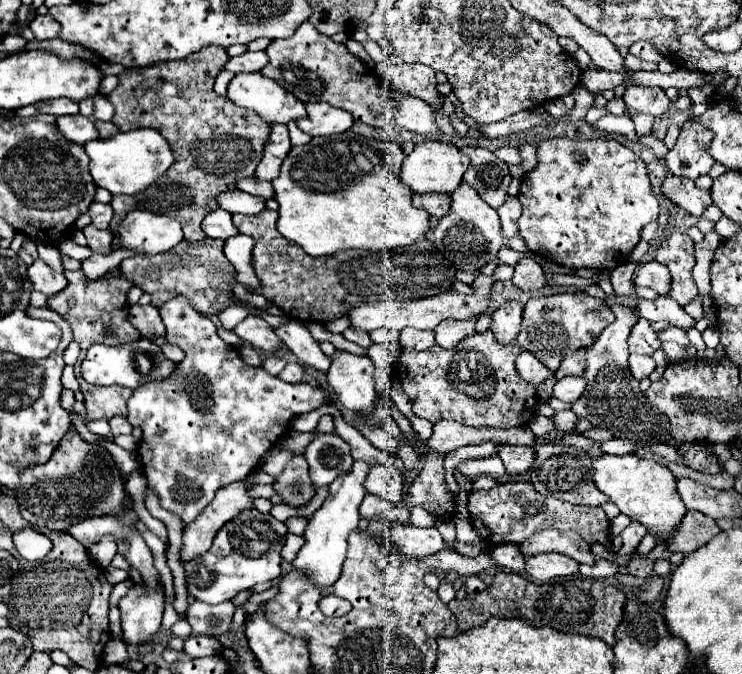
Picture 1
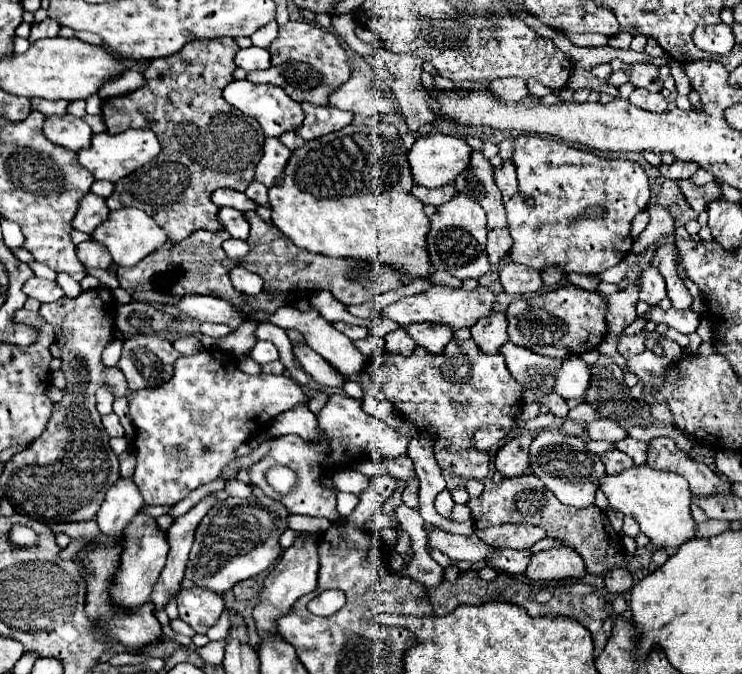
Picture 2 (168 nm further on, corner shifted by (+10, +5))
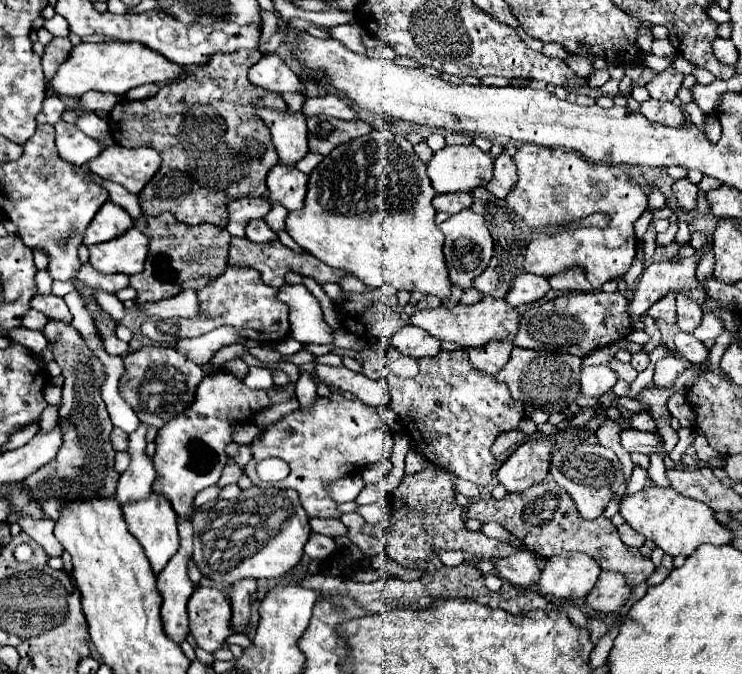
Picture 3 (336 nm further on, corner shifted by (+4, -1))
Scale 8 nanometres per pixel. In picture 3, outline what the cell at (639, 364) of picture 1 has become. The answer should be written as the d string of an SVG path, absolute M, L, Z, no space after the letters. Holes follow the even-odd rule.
M674 354L658 360L654 364L654 386L664 390L664 388L672 388L674 380L686 370L684 362L678 360Z

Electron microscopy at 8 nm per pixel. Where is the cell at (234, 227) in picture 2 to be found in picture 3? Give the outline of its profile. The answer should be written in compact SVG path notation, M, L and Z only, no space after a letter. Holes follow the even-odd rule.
M250 220L248 228L246 228L246 236L252 242L276 240L276 232L272 232L272 228L268 228L268 224L264 220Z

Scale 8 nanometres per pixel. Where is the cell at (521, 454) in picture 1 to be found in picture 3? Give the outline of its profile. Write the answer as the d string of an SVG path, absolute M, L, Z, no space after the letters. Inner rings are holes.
M532 440L518 446L496 474L500 484L508 492L524 492L542 482L548 474L552 450L554 446L548 440Z

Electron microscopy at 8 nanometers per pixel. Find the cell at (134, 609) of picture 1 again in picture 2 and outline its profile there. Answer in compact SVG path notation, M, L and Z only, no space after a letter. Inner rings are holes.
M138 512L132 522L126 526L124 530L124 538L126 538L126 548L122 552L122 566L114 576L114 584L110 588L112 600L124 608L136 608L144 602L150 600L152 594L152 586L158 580L164 562L166 562L166 554L168 554L168 540L166 540L166 532L158 528L156 518Z

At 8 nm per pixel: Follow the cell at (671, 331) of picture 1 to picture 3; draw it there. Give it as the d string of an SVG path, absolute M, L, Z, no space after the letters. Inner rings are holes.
M678 332L674 344L676 344L678 352L680 352L686 360L690 360L692 364L702 364L702 362L708 358L708 350L706 350L706 346L704 346L702 342L694 340L692 334Z

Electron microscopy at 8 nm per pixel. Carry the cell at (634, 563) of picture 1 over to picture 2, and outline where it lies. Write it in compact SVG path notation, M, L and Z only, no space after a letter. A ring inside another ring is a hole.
M614 568L604 574L604 588L608 592L624 594L632 588L632 584L634 584L634 580L632 580L632 574L628 572L628 568Z

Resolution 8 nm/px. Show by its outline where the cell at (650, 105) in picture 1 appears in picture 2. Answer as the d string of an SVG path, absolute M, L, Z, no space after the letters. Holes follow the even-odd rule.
M636 88L630 94L630 102L648 112L666 112L668 110L668 102L662 94L654 94L654 92L648 92L642 88Z

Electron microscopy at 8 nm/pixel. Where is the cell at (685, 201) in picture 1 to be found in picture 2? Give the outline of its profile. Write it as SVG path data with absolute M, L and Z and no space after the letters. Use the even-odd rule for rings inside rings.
M682 180L682 182L678 182L678 186L680 186L682 194L686 196L688 204L696 212L704 212L712 200L724 198L722 196L722 186L718 182L710 182L710 184L704 184L704 186L698 186L692 180Z

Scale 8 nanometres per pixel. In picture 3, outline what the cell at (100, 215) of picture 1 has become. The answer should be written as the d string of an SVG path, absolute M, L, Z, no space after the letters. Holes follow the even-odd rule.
M108 202L108 204L104 204L104 208L100 208L100 212L96 212L92 224L86 230L84 244L90 246L90 244L98 244L98 242L108 242L108 240L120 236L122 232L126 232L132 224L134 222L126 210L122 210L114 202Z

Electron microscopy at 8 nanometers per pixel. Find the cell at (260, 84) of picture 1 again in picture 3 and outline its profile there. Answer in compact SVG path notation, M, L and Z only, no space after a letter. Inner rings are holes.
M260 106L256 114L270 128L282 164L296 164L308 152L308 128L302 110L292 112L286 108L286 112L276 112L274 108Z

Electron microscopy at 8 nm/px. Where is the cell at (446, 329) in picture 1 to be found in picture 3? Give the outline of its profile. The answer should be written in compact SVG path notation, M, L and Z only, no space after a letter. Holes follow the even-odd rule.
M404 326L390 338L390 346L398 348L402 354L408 354L412 358L424 358L424 356L438 356L442 352L440 342L434 336L428 336L422 328L416 326Z

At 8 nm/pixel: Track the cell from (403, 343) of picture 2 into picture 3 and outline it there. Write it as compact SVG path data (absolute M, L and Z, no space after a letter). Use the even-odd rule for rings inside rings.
M388 348L386 352L388 368L402 378L412 378L418 374L418 360L412 356L404 356L402 352L396 352L396 348Z

